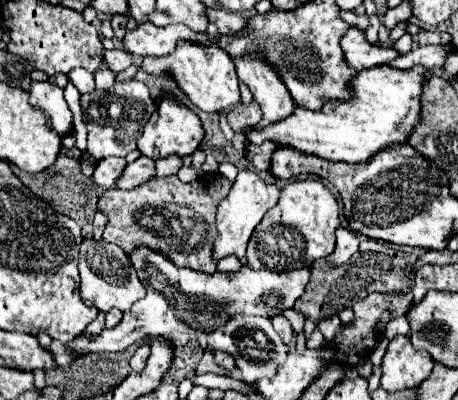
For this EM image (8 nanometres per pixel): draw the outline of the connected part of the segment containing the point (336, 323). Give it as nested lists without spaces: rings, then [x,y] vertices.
[[[334,315],[328,319],[322,319],[317,323],[318,329],[327,341],[332,341],[337,329],[341,326],[338,315]]]

